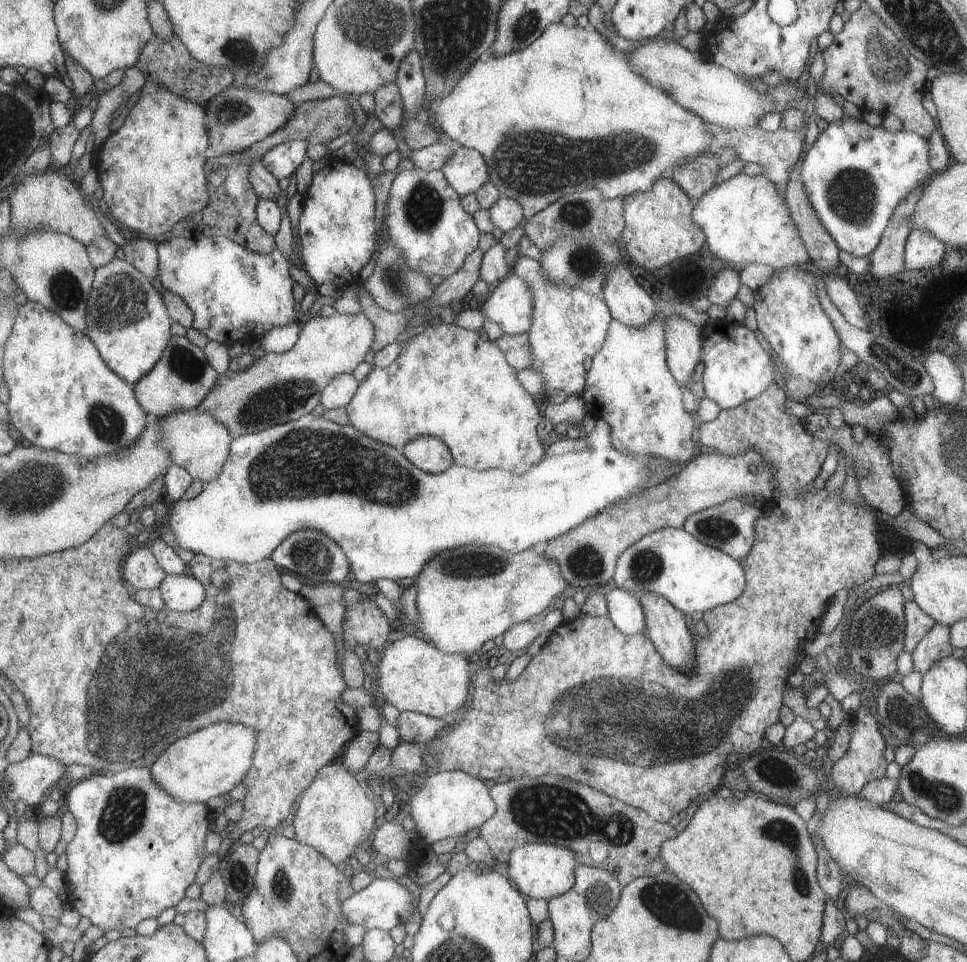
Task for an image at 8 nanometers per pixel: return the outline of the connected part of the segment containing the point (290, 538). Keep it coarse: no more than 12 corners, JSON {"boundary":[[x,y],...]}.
{"boundary":[[315,529],[289,533],[271,552],[301,584],[339,583],[344,552]]}

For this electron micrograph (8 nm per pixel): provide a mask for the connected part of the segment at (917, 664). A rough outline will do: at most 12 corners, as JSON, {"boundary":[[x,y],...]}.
{"boundary":[[935,623],[910,652],[926,673],[951,655],[949,627]]}

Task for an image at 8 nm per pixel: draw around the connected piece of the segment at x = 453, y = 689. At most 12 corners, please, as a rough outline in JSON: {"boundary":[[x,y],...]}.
{"boundary":[[409,631],[382,650],[378,692],[399,711],[454,717],[469,662]]}

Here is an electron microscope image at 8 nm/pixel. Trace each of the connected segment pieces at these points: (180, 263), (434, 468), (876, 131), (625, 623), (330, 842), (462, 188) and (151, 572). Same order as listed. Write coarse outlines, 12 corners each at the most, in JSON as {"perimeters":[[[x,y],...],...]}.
{"perimeters":[[[158,244],[167,290],[227,345],[295,322],[283,254]],[[416,437],[402,452],[418,469],[442,473],[453,465],[448,445]],[[848,115],[801,156],[837,248],[868,256],[931,180],[925,137]],[[611,586],[606,616],[627,636],[645,631],[635,594]],[[343,765],[305,788],[297,842],[335,866],[373,826],[373,804]],[[456,146],[440,171],[461,197],[490,182],[480,152]],[[151,547],[124,561],[125,580],[137,590],[156,589],[168,572]]]}

